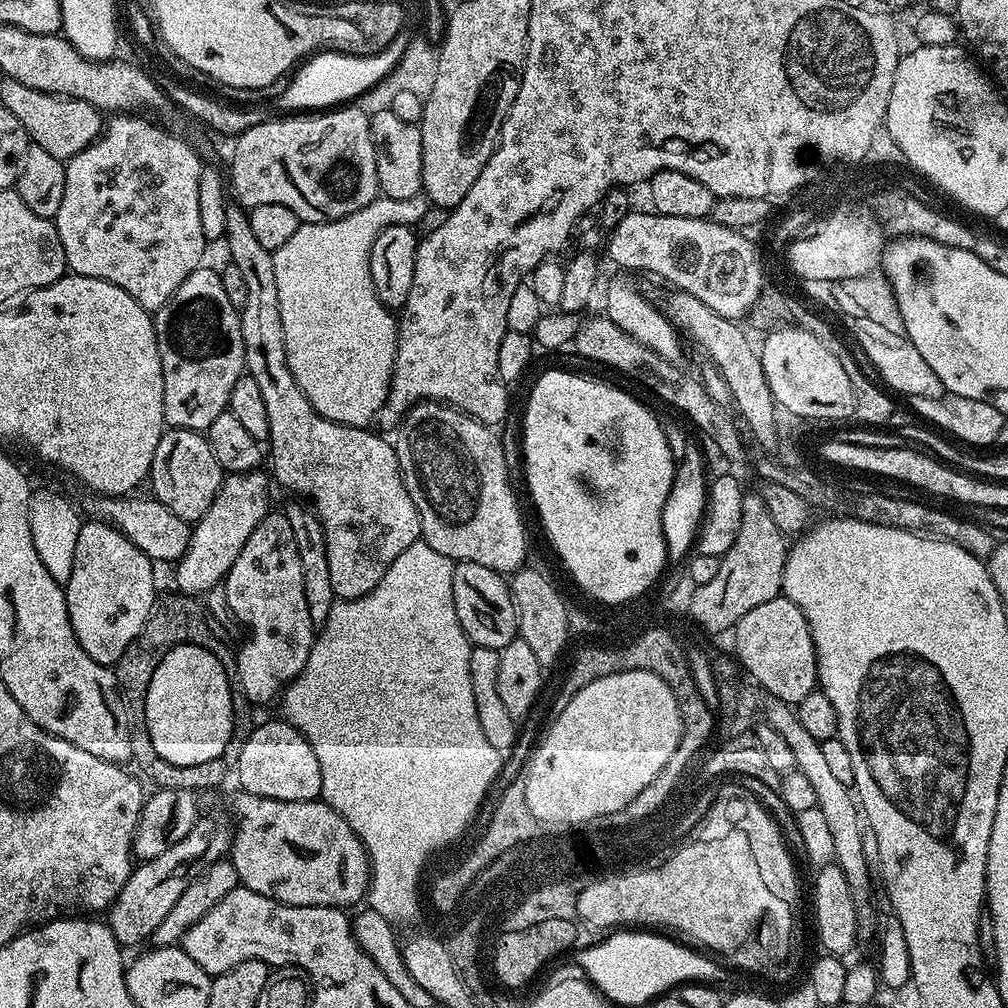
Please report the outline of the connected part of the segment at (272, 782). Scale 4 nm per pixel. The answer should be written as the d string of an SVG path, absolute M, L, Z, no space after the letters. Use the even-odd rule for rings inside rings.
M283 719L268 720L260 724L244 740L240 748L240 757L234 764L234 776L240 779L240 788L255 796L265 796L275 800L314 800L322 790L322 766L318 766L318 758L310 742L293 726Z

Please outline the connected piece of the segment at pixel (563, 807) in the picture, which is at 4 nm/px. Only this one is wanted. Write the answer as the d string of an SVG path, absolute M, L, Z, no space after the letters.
M633 668L631 672L614 672L608 677L600 677L597 681L582 686L578 694L575 694L574 698L567 703L566 710L555 716L551 722L553 724L547 725L542 739L537 743L532 755L528 757L532 762L532 776L526 777L526 799L528 804L532 804L534 814L548 816L548 820L557 822L584 820L584 816L591 816L596 822L601 818L607 818L612 813L612 808L621 808L621 805L630 798L638 798L638 794L642 794L642 790L646 790L646 786L650 786L654 778L658 778L662 766L670 762L674 750L678 750L680 740L684 737L684 718L680 715L679 699L672 693L672 687L662 677L653 672L647 672L645 668Z

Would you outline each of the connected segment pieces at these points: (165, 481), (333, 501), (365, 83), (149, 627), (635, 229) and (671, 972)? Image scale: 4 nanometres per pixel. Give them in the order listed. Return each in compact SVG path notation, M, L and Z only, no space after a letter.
M168 428L154 450L154 462L150 473L151 495L162 501L178 518L195 522L210 510L210 502L220 489L222 469L210 450L207 435L192 432L189 428Z
M229 206L226 210L226 230L223 243L228 244L227 259L238 266L246 286L246 302L238 310L242 326L242 346L244 347L244 366L247 375L258 382L262 403L270 422L270 432L266 441L266 456L272 459L270 476L284 488L309 496L320 525L324 528L326 562L330 564L330 586L334 586L337 600L362 598L378 586L382 574L402 554L402 550L421 539L418 510L410 498L400 473L400 463L395 443L383 440L381 433L368 432L367 427L355 428L349 424L339 424L327 420L310 406L306 394L296 385L294 374L288 369L284 331L282 330L282 310L278 302L278 278L274 278L276 262L273 253L256 241L250 230L247 211L239 206Z
M401 34L395 36L381 52L362 56L343 56L340 52L321 52L313 55L312 61L309 59L295 69L288 85L279 93L281 106L288 108L284 110L328 110L333 106L355 101L395 67L402 58L408 41L409 37Z
M171 594L172 596L161 595L157 599L155 608L148 616L148 621L142 626L142 630L130 642L130 646L122 654L122 658L114 665L116 673L116 687L120 690L120 699L124 702L126 710L126 726L130 730L130 746L132 747L132 760L134 764L144 771L145 781L153 780L156 788L181 788L196 792L200 788L216 788L224 780L224 775L229 775L230 768L224 765L223 759L211 760L198 766L186 766L185 768L175 768L170 762L166 762L154 750L154 742L150 742L150 734L147 728L142 726L142 709L146 690L150 686L150 678L158 666L161 658L168 653L175 644L201 644L218 662L222 662L222 670L226 670L230 681L236 684L240 681L238 666L236 665L236 653L224 640L216 637L214 629L208 625L208 620L204 617L204 612L200 609L200 600L195 596L183 594Z
M631 210L607 233L608 256L620 270L653 272L661 276L673 289L692 294L704 302L715 314L735 322L743 321L756 305L756 300L766 287L764 268L756 248L747 240L743 231L720 225L713 218L674 218L662 216L655 211Z
M618 930L607 936L604 942L582 949L576 962L596 990L618 1006L647 1005L687 983L722 984L728 976L717 959L658 932Z

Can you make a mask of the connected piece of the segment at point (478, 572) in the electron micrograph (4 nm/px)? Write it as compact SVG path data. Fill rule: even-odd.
M459 562L452 570L452 585L454 586L454 610L458 614L458 622L475 647L499 650L517 639L520 623L516 617L516 603L512 597L509 581L501 573L490 570L490 566L478 566L478 562Z

